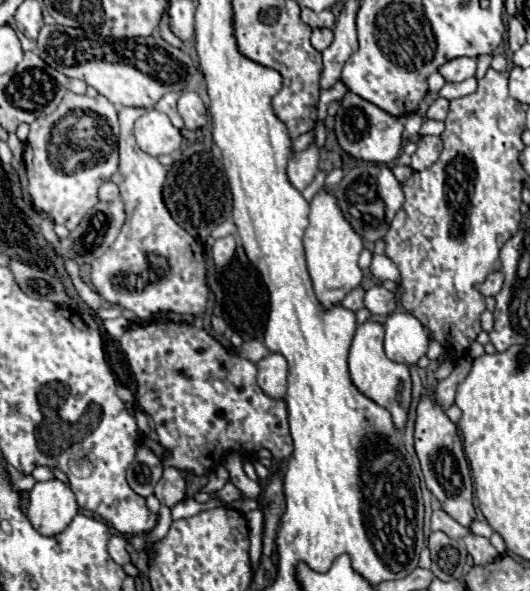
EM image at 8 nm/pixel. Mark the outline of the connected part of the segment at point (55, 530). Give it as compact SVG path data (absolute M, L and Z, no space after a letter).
M59 478L37 482L27 494L27 518L43 536L59 534L77 514L75 494Z

